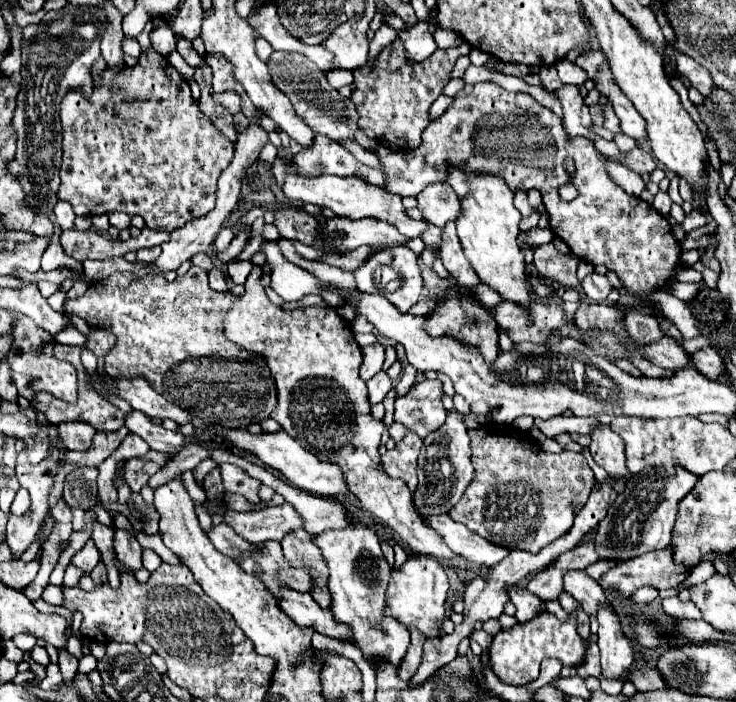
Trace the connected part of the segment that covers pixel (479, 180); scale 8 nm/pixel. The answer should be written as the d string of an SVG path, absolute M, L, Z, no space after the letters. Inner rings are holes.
M465 172L469 192L461 198L461 216L457 218L457 234L467 260L473 264L481 282L497 290L503 300L511 300L519 306L529 306L533 300L531 286L525 280L525 260L517 242L521 214L513 206L513 190L493 174Z

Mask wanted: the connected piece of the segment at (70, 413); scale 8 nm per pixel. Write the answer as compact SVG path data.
M77 358L77 402L69 404L63 400L55 398L55 416L53 416L53 424L61 424L61 422L87 422L97 430L105 430L105 432L115 432L125 424L125 414L113 406L111 402L107 402L105 398L101 398L99 392L95 392L93 388L89 388L87 384L87 374L85 368L81 368L81 362Z

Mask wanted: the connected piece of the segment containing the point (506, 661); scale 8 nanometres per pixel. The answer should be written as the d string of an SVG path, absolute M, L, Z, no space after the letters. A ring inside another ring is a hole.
M545 612L527 624L515 624L511 630L501 630L497 636L493 636L489 656L493 672L499 676L499 680L513 686L523 686L537 680L543 658L557 658L565 666L575 666L583 662L585 648L585 640L577 634L575 614L571 614L567 622L559 622L553 614Z

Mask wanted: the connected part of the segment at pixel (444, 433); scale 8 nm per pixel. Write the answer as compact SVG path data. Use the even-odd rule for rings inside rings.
M455 410L449 412L445 424L423 440L417 472L419 472L419 486L413 494L417 512L443 514L449 512L461 500L465 488L473 480L473 464L469 460L469 434L467 426L463 424L463 414Z

